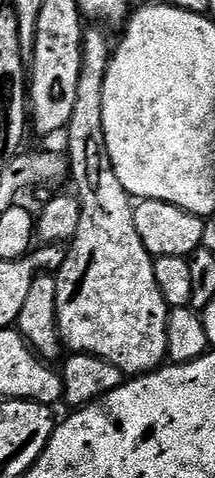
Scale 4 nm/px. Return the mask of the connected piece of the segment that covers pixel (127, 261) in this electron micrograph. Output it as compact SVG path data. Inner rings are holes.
M90 26L82 34L82 69L80 70L80 82L76 86L76 107L72 109L72 118L66 123L65 136L66 148L65 155L68 157L68 172L74 176L76 195L82 201L82 214L80 216L80 230L69 245L64 266L56 273L58 278L58 333L62 336L62 343L71 353L87 352L89 356L99 356L112 366L116 366L127 377L144 376L148 372L157 372L159 368L167 363L168 357L168 318L170 317L169 306L164 302L164 294L160 294L160 286L156 286L156 270L154 269L154 257L150 255L149 250L140 242L140 233L136 231L136 222L134 221L135 201L120 186L120 178L116 178L116 170L108 158L108 146L104 142L104 78L110 65L112 55L112 40L106 32L101 32L101 27Z

